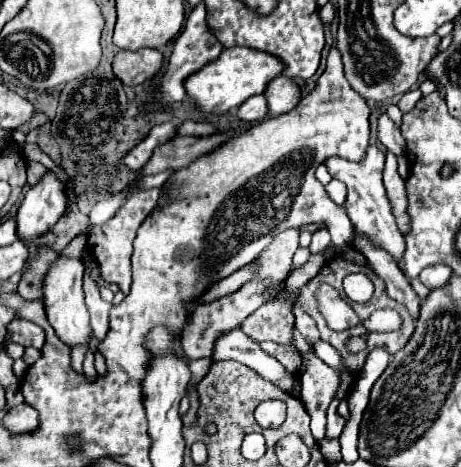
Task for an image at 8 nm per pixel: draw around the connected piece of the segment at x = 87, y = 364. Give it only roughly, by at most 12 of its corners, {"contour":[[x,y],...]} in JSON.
{"contour":[[94,352],[85,354],[83,372],[89,381],[97,371],[94,366]]}

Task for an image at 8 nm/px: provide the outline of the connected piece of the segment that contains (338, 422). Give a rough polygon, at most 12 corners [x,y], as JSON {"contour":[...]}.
{"contour":[[327,414],[325,438],[339,438],[345,418]]}

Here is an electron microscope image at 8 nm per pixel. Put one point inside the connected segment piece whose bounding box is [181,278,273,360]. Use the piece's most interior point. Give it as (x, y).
(207, 322)

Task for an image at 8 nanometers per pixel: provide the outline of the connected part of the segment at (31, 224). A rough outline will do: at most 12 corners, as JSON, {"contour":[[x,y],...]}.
{"contour":[[53,172],[17,210],[17,238],[31,242],[65,212]]}

